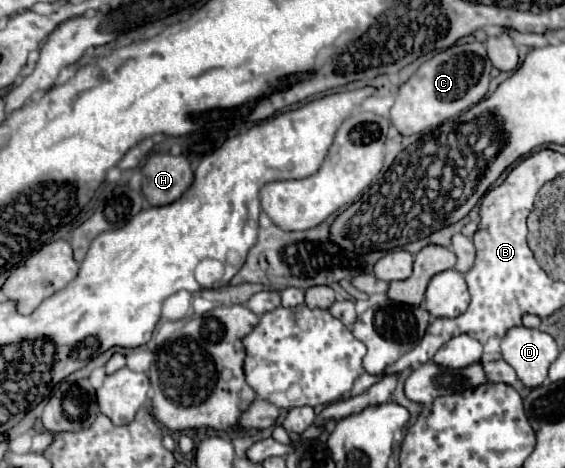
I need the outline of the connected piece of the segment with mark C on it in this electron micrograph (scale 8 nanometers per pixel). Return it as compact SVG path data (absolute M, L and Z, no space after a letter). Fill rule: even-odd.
M455 43L453 47L425 61L411 75L411 79L399 87L399 93L391 107L391 123L401 135L415 135L431 127L439 127L447 119L471 109L471 105L479 103L485 97L491 81L489 73L491 61L483 43Z

